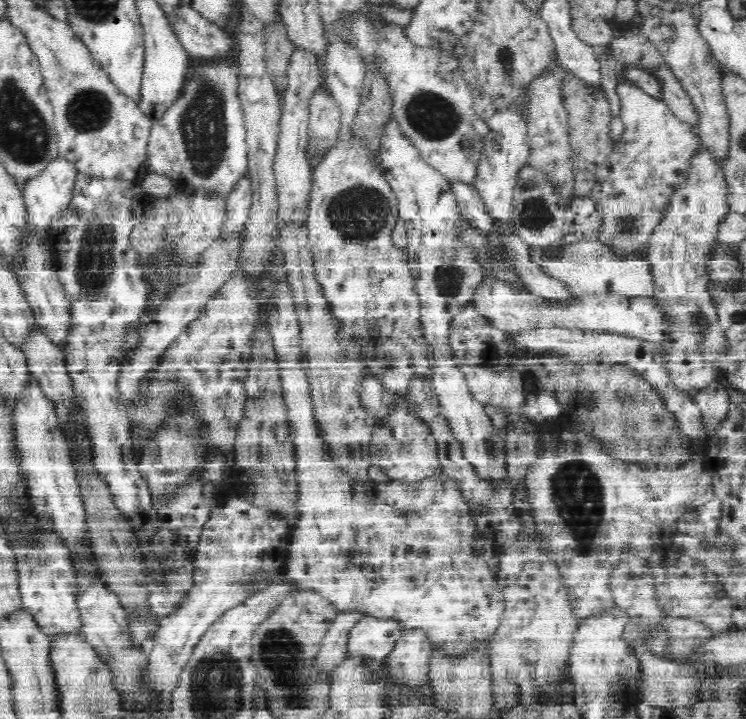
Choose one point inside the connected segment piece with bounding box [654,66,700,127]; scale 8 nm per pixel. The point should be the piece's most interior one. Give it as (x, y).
(681, 105)

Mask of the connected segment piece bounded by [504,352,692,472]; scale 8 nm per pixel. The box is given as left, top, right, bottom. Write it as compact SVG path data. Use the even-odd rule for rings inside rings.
M548 352L548 356L512 354L504 362L510 364L512 360L520 360L517 371L524 379L526 392L551 392L560 403L561 416L566 420L562 423L572 422L578 432L592 434L610 458L630 460L650 472L658 468L678 468L692 458L688 436L682 436L682 428L678 428L674 418L664 410L658 393L633 368L624 364L594 364L594 359L572 360L552 352Z

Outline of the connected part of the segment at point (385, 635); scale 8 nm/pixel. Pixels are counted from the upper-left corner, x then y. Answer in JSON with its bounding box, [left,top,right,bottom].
[344,616,402,662]

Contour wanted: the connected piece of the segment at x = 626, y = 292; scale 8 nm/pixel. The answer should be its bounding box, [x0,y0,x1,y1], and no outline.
[528,239,652,297]

